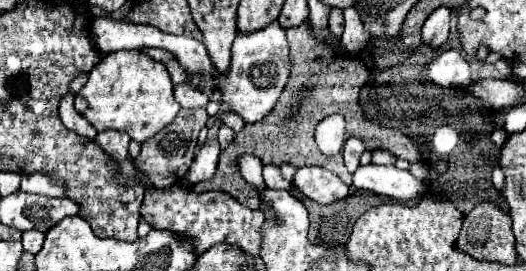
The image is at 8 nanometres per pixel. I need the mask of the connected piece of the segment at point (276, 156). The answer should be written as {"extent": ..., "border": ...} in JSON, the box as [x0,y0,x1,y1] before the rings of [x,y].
{"extent":[209,20,429,208],"border":[[[305,20],[301,26],[293,26],[287,30],[289,40],[289,60],[291,60],[291,74],[287,80],[287,86],[283,88],[283,94],[279,96],[279,102],[273,106],[273,112],[267,114],[267,118],[245,124],[241,132],[237,132],[231,146],[227,146],[219,156],[219,166],[215,176],[209,180],[209,190],[221,190],[231,194],[237,202],[249,208],[261,208],[259,190],[255,186],[247,186],[243,182],[243,176],[239,174],[239,156],[251,154],[257,156],[263,166],[273,164],[281,166],[283,162],[301,168],[301,166],[321,166],[337,174],[347,186],[351,186],[349,170],[345,170],[343,156],[323,156],[313,140],[315,126],[321,118],[329,114],[343,114],[347,120],[347,128],[357,128],[359,138],[375,140],[375,148],[391,150],[397,158],[405,158],[407,162],[423,162],[427,158],[429,148],[419,142],[419,138],[403,134],[399,130],[389,130],[385,126],[379,126],[377,122],[371,122],[365,118],[361,106],[359,106],[359,90],[369,78],[367,66],[359,58],[345,60],[337,50],[333,50],[325,38],[315,34],[309,20]]]}

